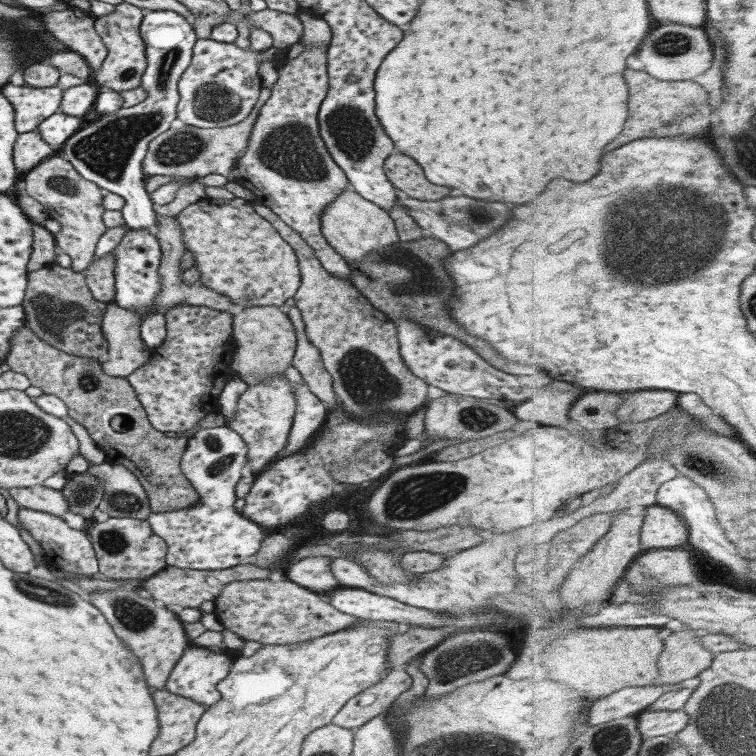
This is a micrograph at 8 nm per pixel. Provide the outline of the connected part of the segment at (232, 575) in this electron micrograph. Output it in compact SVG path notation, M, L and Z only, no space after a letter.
M241 564L234 566L234 568L226 568L222 570L192 570L175 568L167 566L159 573L147 577L142 581L139 591L152 600L160 600L167 607L172 604L178 604L187 608L199 608L199 606L206 601L216 601L216 598L222 592L225 584L239 580L254 580L254 579L268 579L272 572L277 569L262 569L252 566L252 564Z

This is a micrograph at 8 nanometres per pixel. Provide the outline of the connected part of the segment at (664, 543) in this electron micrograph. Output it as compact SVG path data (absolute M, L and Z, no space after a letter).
M662 505L648 508L642 532L645 550L676 549L690 540L690 527L678 511Z

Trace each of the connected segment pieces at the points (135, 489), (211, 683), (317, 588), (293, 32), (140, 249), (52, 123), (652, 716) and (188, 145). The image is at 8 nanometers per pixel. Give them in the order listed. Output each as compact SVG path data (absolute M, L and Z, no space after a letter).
M67 415L66 422L70 426L72 433L78 439L78 452L90 465L86 472L70 475L69 481L64 485L60 492L66 497L70 510L74 514L81 514L85 521L92 519L92 513L97 508L106 512L108 516L114 518L137 518L147 520L151 512L149 498L145 493L144 487L140 484L140 477L123 464L116 464L108 461L104 450L100 448L87 428L72 417Z
M190 645L178 659L178 663L167 678L164 688L174 694L195 700L208 708L215 702L218 702L218 699L221 697L217 689L218 683L226 678L232 664L233 661L226 654Z
M310 556L284 569L287 578L292 582L307 588L314 594L326 596L339 586L330 565L332 565L332 560L329 557Z
M268 7L255 13L252 12L246 17L237 13L232 18L232 23L236 25L238 31L234 44L242 50L251 50L250 33L252 27L262 28L271 34L273 46L278 50L284 50L286 47L300 42L303 35L303 24L298 15L275 11Z
M128 229L118 246L113 250L115 256L115 303L122 308L132 310L149 310L155 302L155 298L161 293L161 276L159 268L161 268L162 247L158 242L157 235L154 230L147 231L146 229L134 230Z
M55 113L46 118L37 131L42 138L58 152L61 146L76 132L80 131L82 118L66 116L66 114Z
M685 709L677 711L644 711L639 716L640 730L646 739L654 736L682 734L691 724L692 717Z
M263 88L252 112L239 124L214 129L194 126L182 128L180 126L180 128L170 128L170 130L160 134L149 142L146 156L142 161L143 173L146 177L162 175L195 179L208 176L208 174L222 174L228 178L228 182L232 182L237 177L234 170L237 160L248 148L248 137L254 128L254 124L256 124L256 118L258 118L260 109L270 96L271 90Z

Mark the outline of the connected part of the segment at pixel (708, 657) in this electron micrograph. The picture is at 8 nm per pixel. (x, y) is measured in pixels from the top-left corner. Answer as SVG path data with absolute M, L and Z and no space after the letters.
M689 628L671 633L666 638L667 647L661 656L660 676L654 685L690 681L711 668L716 655L700 641L703 634Z

